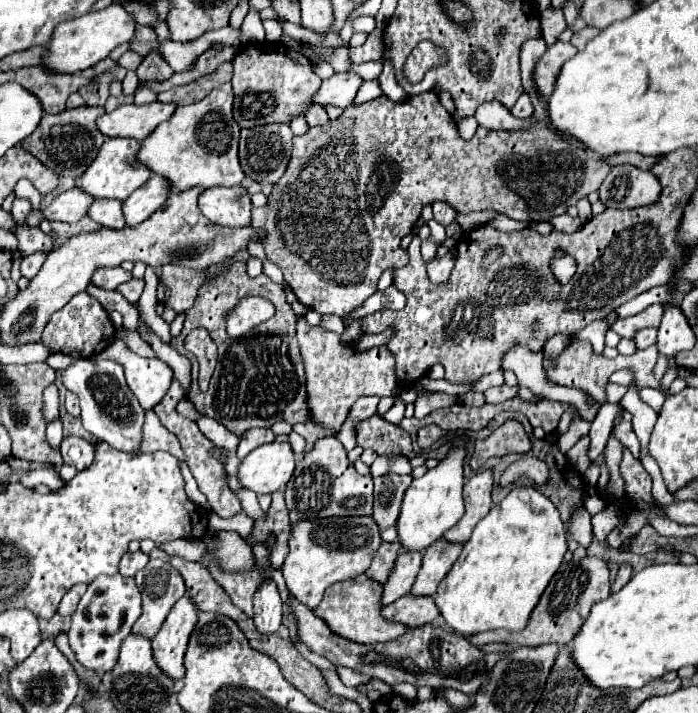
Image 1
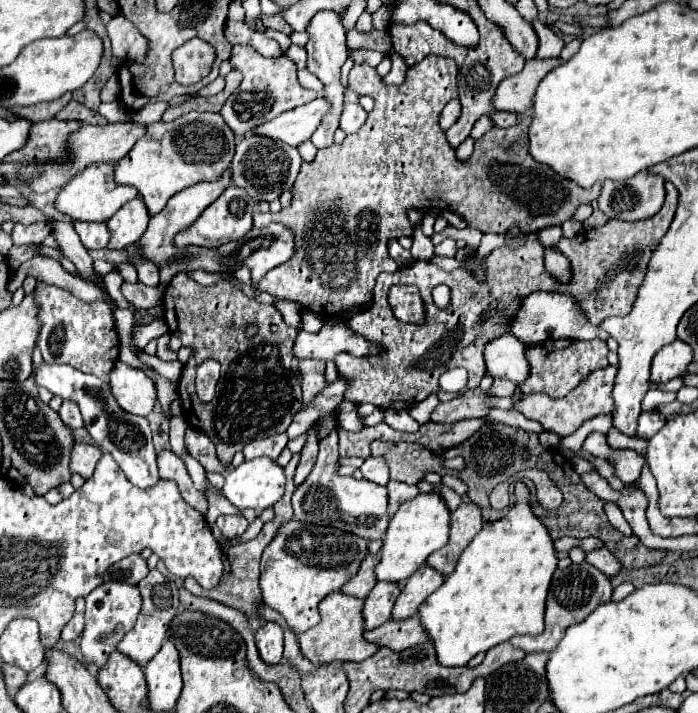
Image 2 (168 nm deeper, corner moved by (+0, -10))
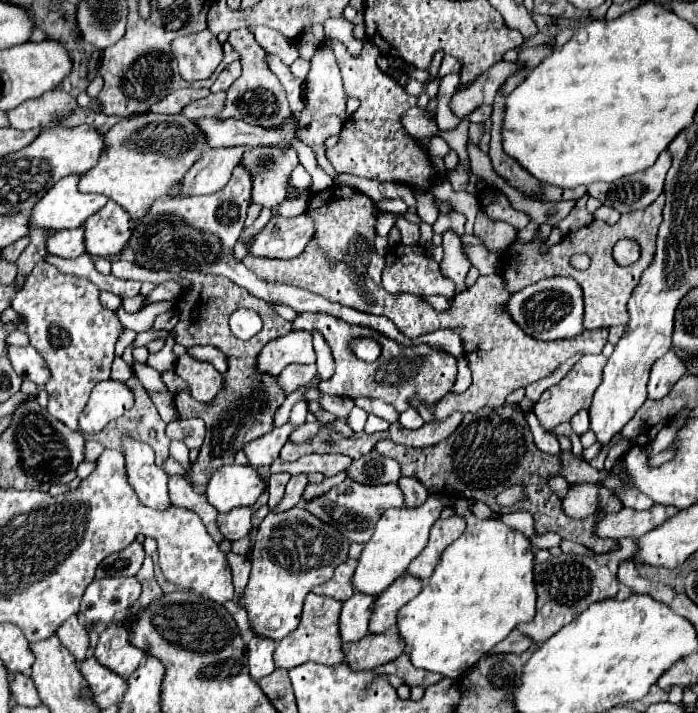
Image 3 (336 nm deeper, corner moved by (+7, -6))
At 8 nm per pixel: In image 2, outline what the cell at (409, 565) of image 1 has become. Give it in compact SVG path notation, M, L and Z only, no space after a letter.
M377 582L371 594L365 598L363 618L365 618L365 630L377 628L379 624L387 622L391 618L391 610L395 606L397 596L401 594L399 582Z

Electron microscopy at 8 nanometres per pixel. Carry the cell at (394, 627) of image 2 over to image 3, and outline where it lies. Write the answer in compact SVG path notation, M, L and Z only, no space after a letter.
M368 634L356 644L342 644L342 652L346 656L344 662L352 670L372 670L396 660L404 652L404 648L400 648L400 640L396 640L396 634Z

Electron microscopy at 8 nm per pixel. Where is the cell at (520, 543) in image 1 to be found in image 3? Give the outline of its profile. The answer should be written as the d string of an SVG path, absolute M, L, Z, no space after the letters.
M456 500L454 512L466 520L464 534L452 542L440 556L428 584L420 594L398 610L398 634L406 644L410 662L416 668L442 674L456 680L460 672L472 668L482 656L486 656L498 642L502 642L516 624L532 620L536 612L534 590L534 552L524 534L508 528L502 520L480 520L468 512L466 500Z

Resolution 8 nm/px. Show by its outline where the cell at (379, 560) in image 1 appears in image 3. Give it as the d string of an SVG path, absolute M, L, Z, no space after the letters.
M346 560L344 564L340 564L336 570L334 570L334 576L312 588L314 594L322 594L322 596L330 596L334 600L340 600L340 602L346 602L354 592L352 592L352 586L350 586L350 578L352 578L352 572L356 568L356 560Z

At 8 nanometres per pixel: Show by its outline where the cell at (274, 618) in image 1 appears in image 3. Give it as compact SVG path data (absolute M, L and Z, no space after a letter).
M254 636L248 644L248 664L250 664L250 676L252 680L260 680L268 674L272 674L276 670L274 666L274 648L276 648L276 642L274 640L264 640L264 638L258 638Z

